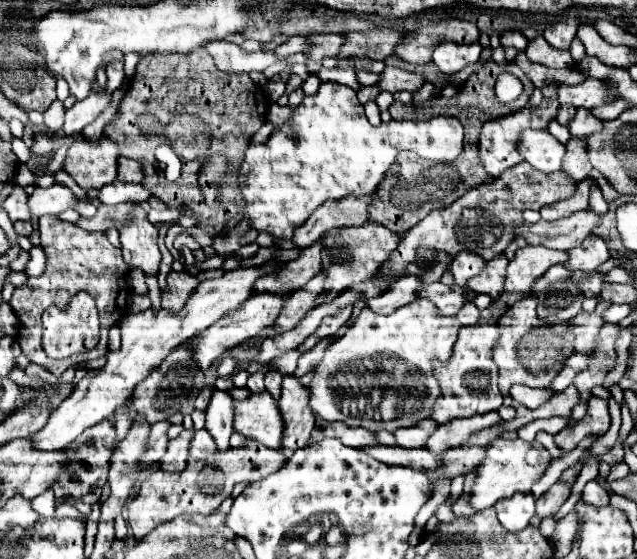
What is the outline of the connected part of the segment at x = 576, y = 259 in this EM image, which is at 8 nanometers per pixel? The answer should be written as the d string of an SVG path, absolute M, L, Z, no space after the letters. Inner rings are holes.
M591 236L587 238L587 242L583 242L583 246L569 250L567 262L563 262L563 266L567 266L569 270L587 272L587 270L597 270L597 266L603 264L605 260L609 260L609 250L605 240L599 236Z

